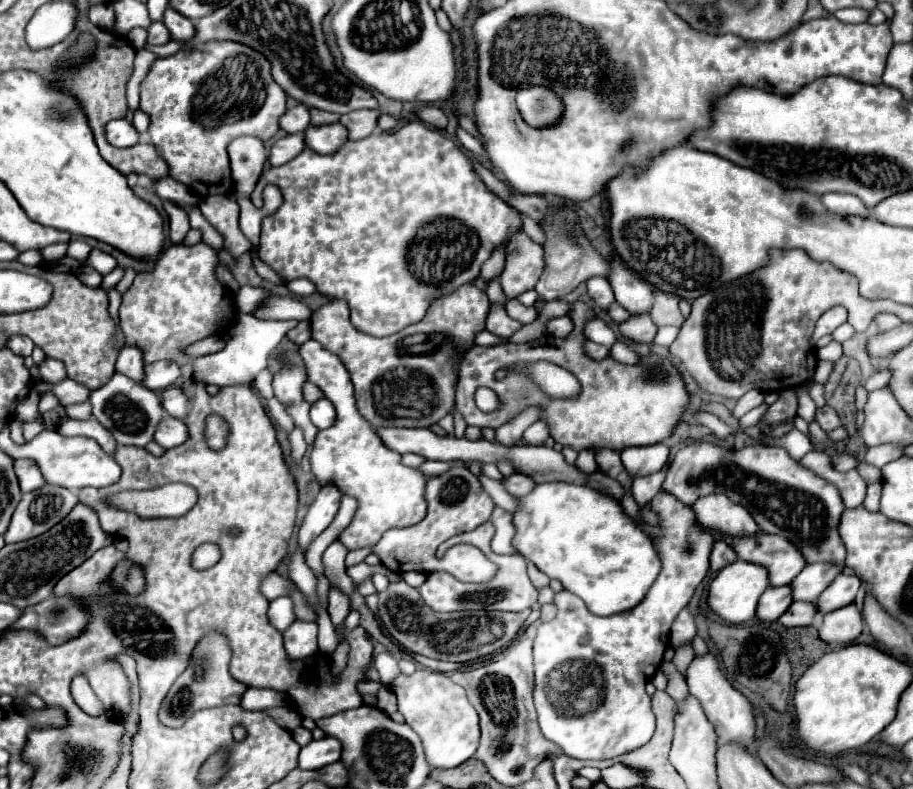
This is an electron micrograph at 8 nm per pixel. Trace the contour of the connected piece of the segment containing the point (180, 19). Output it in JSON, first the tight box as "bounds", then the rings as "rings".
{"bounds":[164,8,196,42],"rings":[[[168,8],[168,10],[164,12],[164,24],[166,24],[166,28],[170,30],[172,40],[178,40],[178,42],[188,42],[188,40],[192,40],[194,34],[196,34],[196,28],[194,28],[192,20],[186,18],[186,16],[182,16],[182,14],[178,14],[178,12],[172,10],[172,8]]]}

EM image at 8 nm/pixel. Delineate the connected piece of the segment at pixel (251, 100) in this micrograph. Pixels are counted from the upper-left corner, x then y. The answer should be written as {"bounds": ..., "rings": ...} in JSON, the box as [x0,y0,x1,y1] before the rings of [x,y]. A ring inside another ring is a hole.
{"bounds":[140,40,286,198],"rings":[[[212,40],[212,42],[190,42],[188,46],[182,46],[176,54],[168,56],[168,58],[156,58],[156,62],[152,64],[150,72],[146,74],[142,86],[140,86],[140,108],[150,116],[150,126],[148,126],[148,134],[150,134],[150,142],[156,146],[156,152],[164,158],[164,162],[168,164],[168,170],[170,170],[170,176],[188,186],[189,189],[194,190],[200,198],[205,198],[212,195],[224,195],[230,194],[234,190],[234,184],[232,182],[232,172],[230,172],[230,158],[228,158],[228,144],[238,138],[238,136],[254,136],[254,138],[260,138],[262,142],[270,140],[276,132],[278,132],[278,118],[284,114],[286,110],[286,92],[274,82],[272,78],[272,72],[270,72],[270,60],[246,46],[246,44],[240,44],[240,42],[232,42],[232,40]]]}

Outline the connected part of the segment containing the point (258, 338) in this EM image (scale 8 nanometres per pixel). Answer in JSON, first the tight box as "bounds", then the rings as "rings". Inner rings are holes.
{"bounds":[192,314,298,386],"rings":[[[238,314],[236,324],[232,324],[228,330],[226,346],[216,354],[192,360],[194,380],[196,382],[204,380],[206,384],[216,384],[216,386],[236,386],[252,382],[256,374],[266,368],[266,356],[274,352],[274,348],[282,342],[282,338],[286,338],[286,334],[292,328],[296,328],[296,324],[298,324],[296,320],[260,320],[250,314]]]}

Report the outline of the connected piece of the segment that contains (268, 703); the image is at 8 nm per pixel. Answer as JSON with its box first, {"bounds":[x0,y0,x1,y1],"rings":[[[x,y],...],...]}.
{"bounds":[242,688,288,710],"rings":[[[248,688],[244,698],[242,698],[242,708],[244,710],[262,710],[262,708],[272,708],[272,706],[284,706],[288,704],[286,696],[274,690],[260,690],[260,688]]]}

